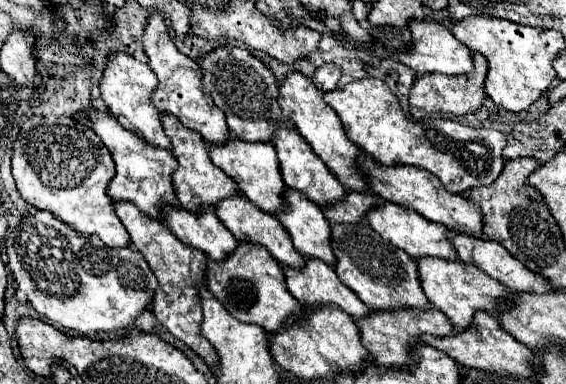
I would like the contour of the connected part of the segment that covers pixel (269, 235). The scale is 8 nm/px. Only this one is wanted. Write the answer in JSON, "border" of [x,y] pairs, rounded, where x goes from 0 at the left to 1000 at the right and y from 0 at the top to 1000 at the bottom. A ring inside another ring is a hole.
{"border":[[[422,508],[422,513],[408,513],[401,523],[390,523],[383,539],[380,539],[380,555],[387,560],[390,581],[415,612],[419,628],[443,628],[443,633],[454,633],[461,643],[468,643],[479,669],[486,669],[500,695],[514,695],[514,701],[525,701],[525,695],[535,695],[539,674],[532,659],[525,659],[525,648],[518,643],[514,633],[514,612],[500,596],[500,586],[493,581],[493,570],[486,570],[482,560],[461,549],[458,539],[451,539],[436,513]]]}

